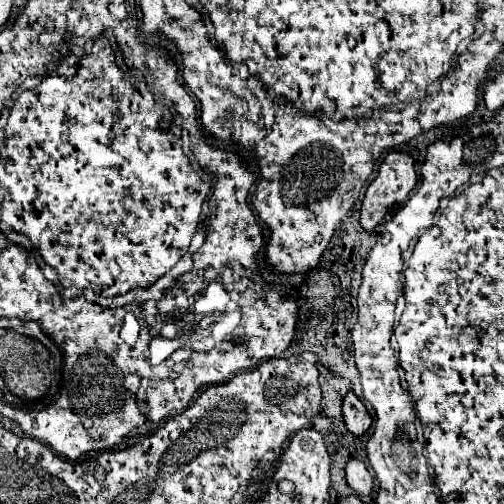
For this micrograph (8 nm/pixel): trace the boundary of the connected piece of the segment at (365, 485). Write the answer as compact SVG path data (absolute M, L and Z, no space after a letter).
M349 460L347 466L345 466L345 472L347 472L347 484L359 494L359 496L367 496L371 494L373 490L373 476L371 472L367 470L365 462L361 460Z

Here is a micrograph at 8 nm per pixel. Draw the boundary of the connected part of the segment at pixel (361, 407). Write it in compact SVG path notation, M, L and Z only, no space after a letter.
M347 392L343 396L343 406L341 406L341 412L343 412L343 420L345 420L345 426L351 434L355 436L363 436L369 426L371 426L371 416L365 408L365 404L353 394L353 392Z

